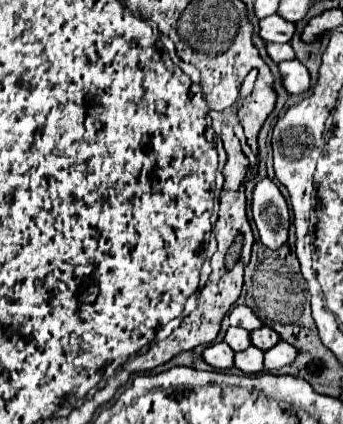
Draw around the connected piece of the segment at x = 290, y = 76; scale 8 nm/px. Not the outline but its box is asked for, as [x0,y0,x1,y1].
[280,59,310,93]

